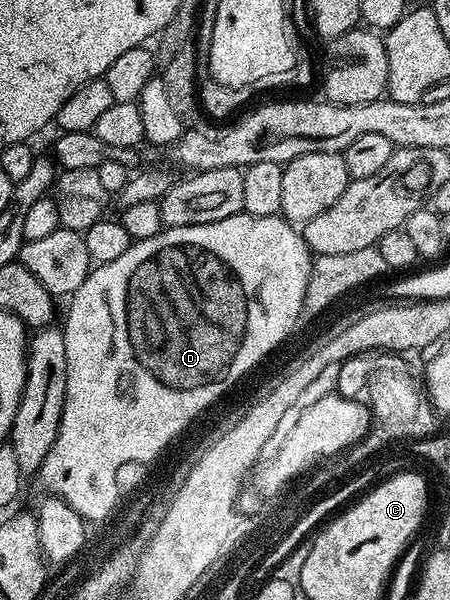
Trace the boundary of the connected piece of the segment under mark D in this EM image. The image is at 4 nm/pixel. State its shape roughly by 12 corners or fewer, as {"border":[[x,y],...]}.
{"border":[[285,217],[166,227],[61,326],[84,519],[299,324]]}

